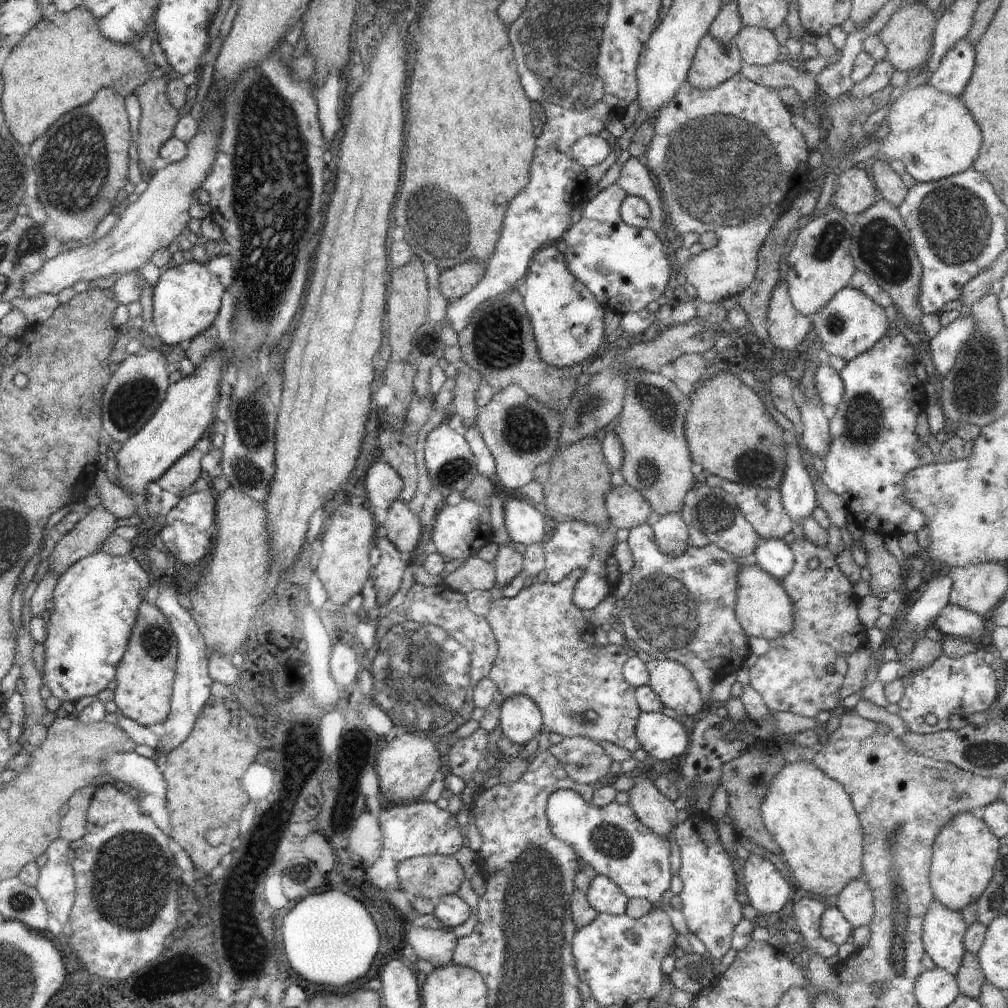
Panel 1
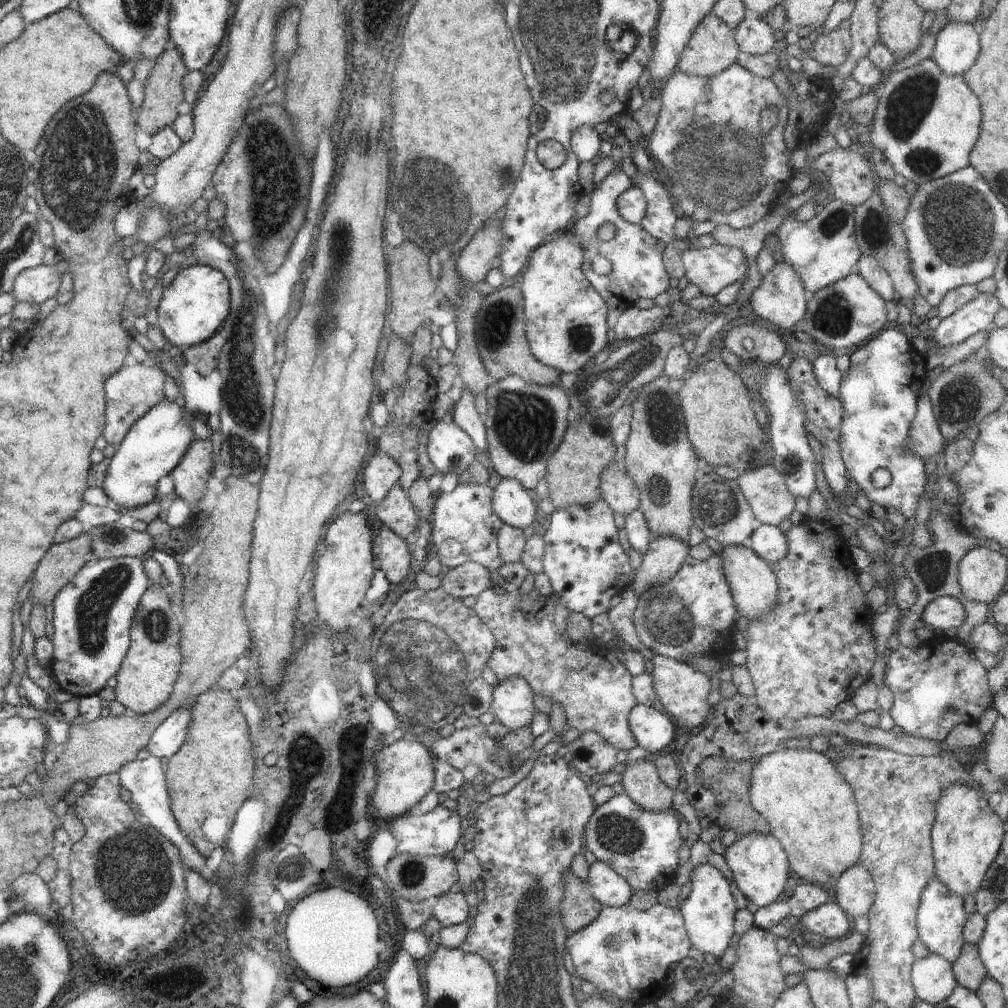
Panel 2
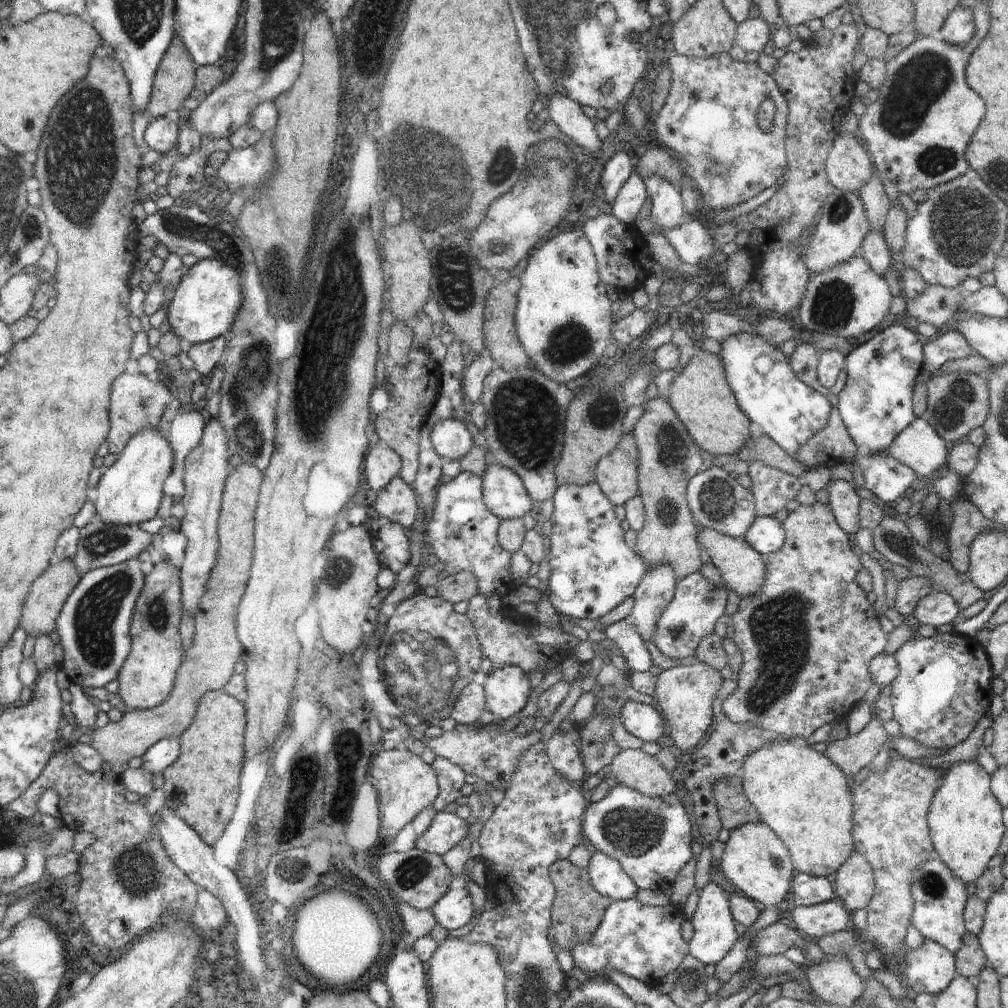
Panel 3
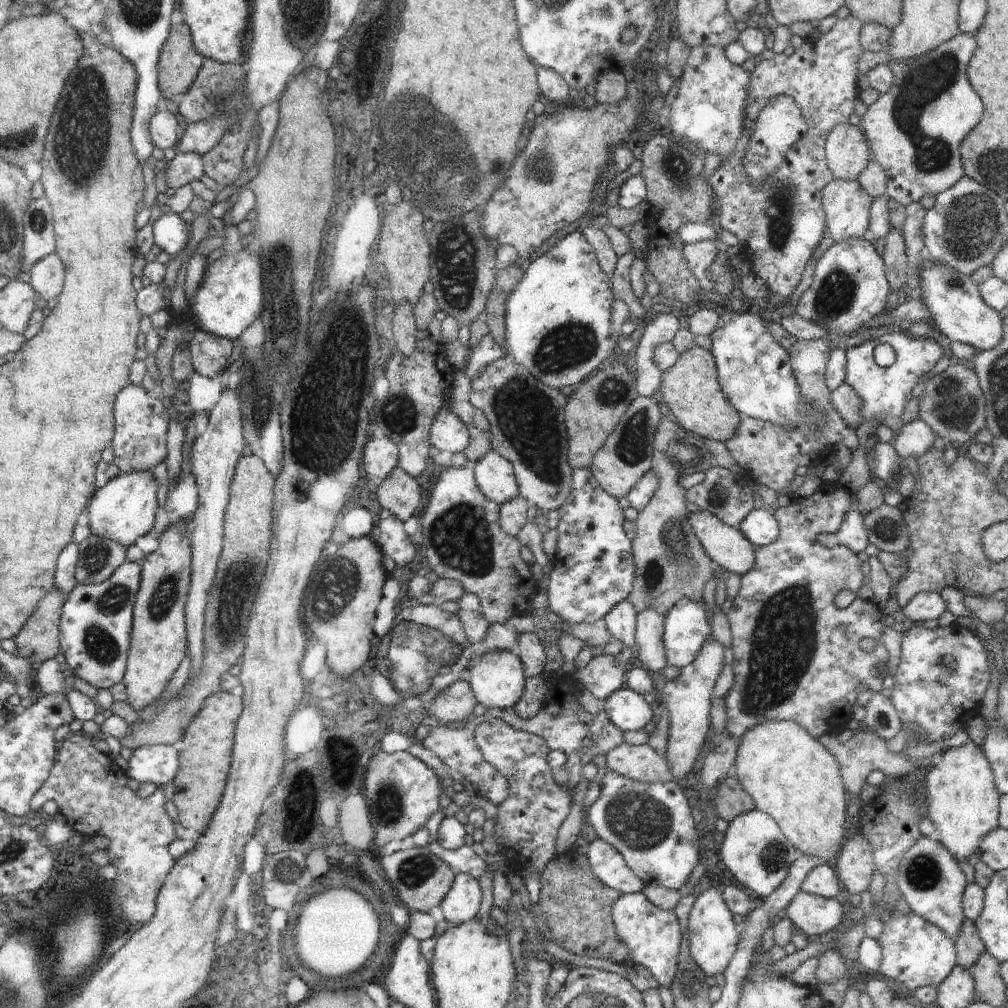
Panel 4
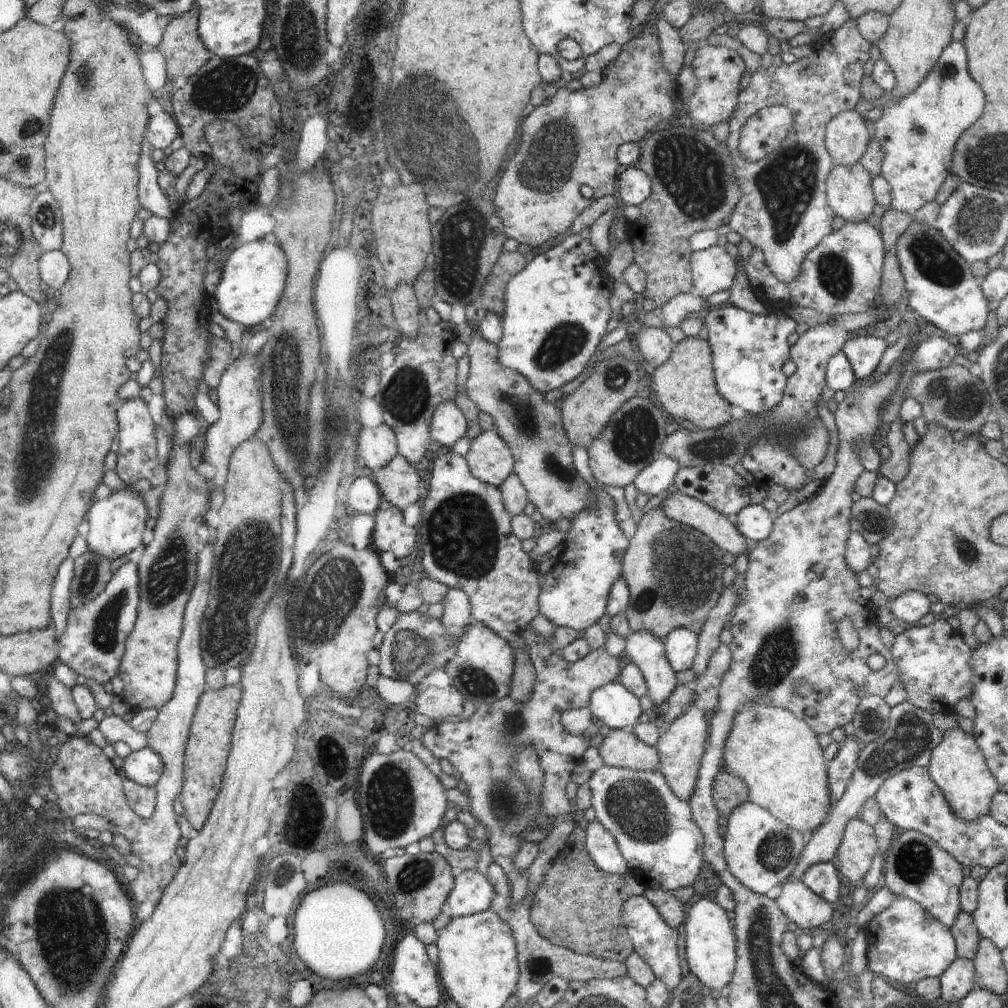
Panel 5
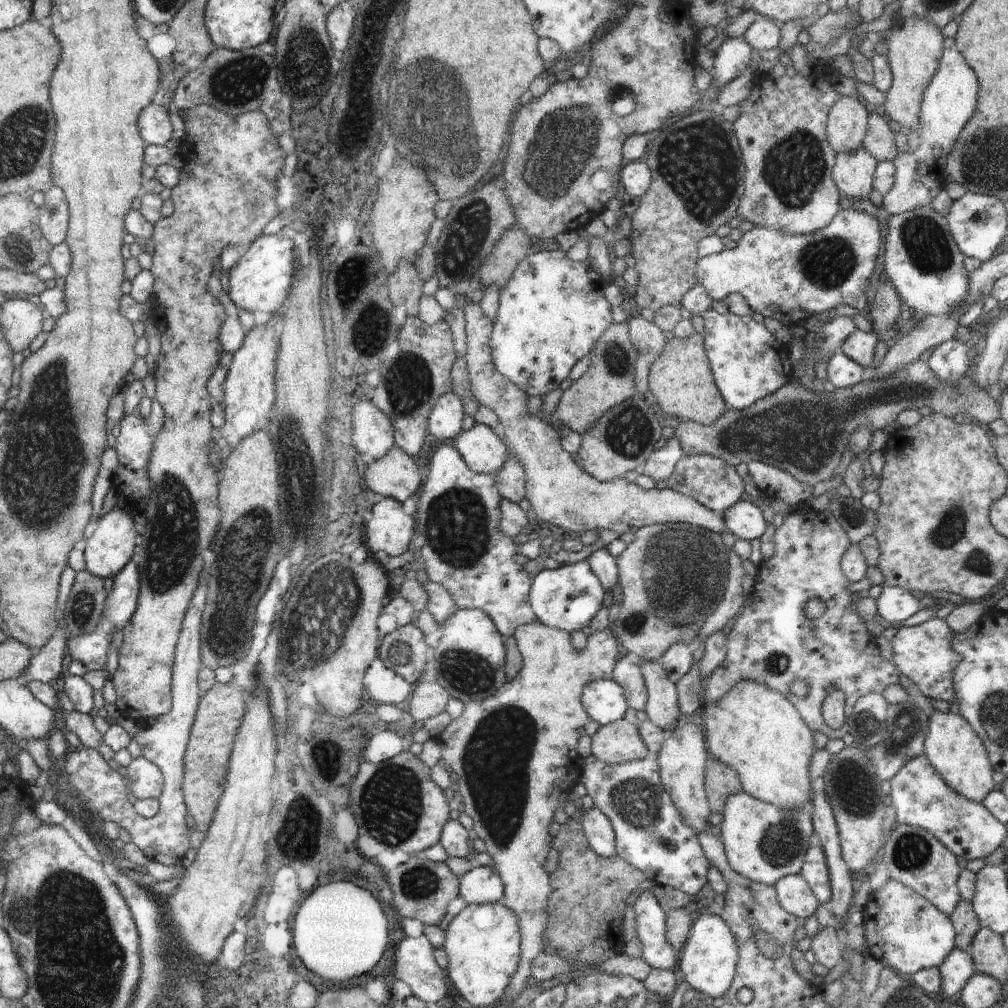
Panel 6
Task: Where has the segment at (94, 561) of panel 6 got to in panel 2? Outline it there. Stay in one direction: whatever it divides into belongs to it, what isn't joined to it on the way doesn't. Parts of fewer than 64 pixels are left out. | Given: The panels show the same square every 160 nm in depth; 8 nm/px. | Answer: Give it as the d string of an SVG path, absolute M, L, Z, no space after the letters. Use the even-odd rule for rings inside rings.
M164 398L130 428L118 452L111 458L103 484L106 496L112 500L115 507L139 508L159 498L158 481L170 475L178 466L195 439L190 424L192 415L186 412L182 398L175 401Z

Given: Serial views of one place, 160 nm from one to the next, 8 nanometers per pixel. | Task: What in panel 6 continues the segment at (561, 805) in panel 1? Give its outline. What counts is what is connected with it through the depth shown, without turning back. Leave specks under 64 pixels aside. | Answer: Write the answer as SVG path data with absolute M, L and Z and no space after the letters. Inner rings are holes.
M656 757L614 764L598 760L590 764L585 763L579 782L585 786L588 796L594 800L595 807L612 823L616 855L636 867L655 884L678 888L696 898L697 893L707 883L709 862L698 842L697 834L683 821L664 790Z

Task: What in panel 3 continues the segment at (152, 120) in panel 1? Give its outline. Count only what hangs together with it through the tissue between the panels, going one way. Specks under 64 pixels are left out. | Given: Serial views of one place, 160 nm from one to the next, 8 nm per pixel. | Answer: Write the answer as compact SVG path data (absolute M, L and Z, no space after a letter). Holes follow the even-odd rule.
M175 34L153 78L150 100L145 108L149 118L175 115L177 107L191 95L196 66L187 46Z

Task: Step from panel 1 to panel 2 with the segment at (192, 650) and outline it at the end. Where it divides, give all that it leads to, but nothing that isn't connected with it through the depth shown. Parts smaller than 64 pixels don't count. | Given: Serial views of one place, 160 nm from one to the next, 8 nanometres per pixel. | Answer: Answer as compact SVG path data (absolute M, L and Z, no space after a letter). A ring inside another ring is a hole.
M178 709L167 719L164 719L162 726L158 726L156 732L152 733L146 750L157 759L169 759L180 750L184 739L188 723L191 719L190 709Z

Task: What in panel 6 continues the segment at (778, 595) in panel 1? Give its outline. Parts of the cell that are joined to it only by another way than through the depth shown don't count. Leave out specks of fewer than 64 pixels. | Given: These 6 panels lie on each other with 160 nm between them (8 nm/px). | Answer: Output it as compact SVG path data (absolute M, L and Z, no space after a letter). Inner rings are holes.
M469 299L464 306L463 315L467 334L465 359L472 392L482 406L492 409L498 416L504 437L514 448L510 455L514 455L522 463L526 473L525 498L530 501L531 508L543 524L554 524L576 533L586 530L614 530L620 535L635 533L652 524L674 522L704 527L720 536L726 531L723 518L716 516L713 510L668 487L643 489L626 477L600 482L584 472L576 465L569 452L562 448L561 434L547 416L542 413L530 416L527 394L494 366L489 343L493 322L484 314L482 307Z

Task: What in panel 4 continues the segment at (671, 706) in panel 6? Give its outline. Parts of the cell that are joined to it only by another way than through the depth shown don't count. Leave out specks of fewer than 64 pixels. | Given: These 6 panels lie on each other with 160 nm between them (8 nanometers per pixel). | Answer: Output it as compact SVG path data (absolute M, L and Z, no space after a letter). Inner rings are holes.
M654 609L637 613L634 640L637 658L648 672L660 672L669 664L665 657L663 643L665 618Z

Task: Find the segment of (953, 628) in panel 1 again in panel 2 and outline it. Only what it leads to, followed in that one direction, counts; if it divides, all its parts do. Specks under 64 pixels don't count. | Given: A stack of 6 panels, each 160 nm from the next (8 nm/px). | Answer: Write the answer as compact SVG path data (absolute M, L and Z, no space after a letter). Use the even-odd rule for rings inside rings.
M942 596L924 608L922 624L935 632L960 628L966 620L966 610L960 600Z

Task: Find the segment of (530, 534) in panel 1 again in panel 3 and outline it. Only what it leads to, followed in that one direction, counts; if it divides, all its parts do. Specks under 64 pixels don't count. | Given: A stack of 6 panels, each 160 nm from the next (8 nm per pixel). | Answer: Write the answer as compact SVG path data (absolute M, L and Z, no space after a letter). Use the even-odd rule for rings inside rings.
M498 462L487 465L481 476L484 504L501 519L522 518L533 501L523 487L522 479Z

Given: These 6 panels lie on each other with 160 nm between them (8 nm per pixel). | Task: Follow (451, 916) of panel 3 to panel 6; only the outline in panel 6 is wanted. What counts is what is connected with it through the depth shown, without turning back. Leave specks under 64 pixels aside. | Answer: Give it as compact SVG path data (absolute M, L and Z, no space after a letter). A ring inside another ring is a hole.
M480 865L459 876L459 895L468 905L498 902L503 898L503 882L492 867Z

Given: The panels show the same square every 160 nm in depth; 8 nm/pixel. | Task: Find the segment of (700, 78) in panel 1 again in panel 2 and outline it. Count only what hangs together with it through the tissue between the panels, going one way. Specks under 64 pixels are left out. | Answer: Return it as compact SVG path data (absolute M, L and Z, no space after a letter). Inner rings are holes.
M710 13L692 32L678 69L692 76L710 78L736 64L740 52L730 28Z

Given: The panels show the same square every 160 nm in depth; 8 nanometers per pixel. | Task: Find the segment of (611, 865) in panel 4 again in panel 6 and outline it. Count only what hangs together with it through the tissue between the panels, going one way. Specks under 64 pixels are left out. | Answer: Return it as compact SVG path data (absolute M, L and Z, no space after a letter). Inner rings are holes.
M596 808L585 810L580 820L590 848L601 857L615 854L615 832L612 823Z

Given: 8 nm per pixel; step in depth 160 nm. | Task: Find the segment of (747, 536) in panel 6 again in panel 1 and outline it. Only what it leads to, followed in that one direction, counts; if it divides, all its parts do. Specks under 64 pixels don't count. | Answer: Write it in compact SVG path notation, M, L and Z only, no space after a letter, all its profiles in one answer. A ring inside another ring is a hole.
M766 539L755 550L755 564L780 582L794 566L794 555L783 539Z

